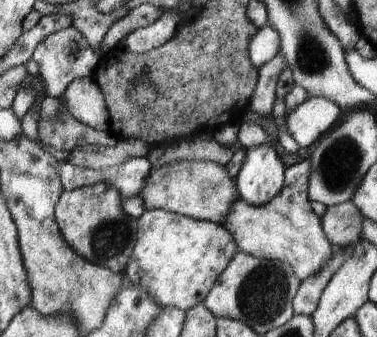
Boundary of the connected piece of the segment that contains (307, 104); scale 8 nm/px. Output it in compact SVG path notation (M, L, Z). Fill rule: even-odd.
M308 96L293 112L286 112L282 119L291 138L301 148L315 144L341 120L341 107L325 97Z

